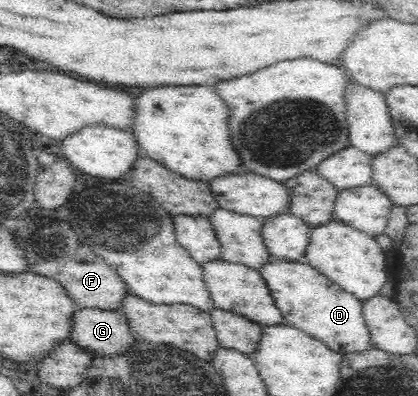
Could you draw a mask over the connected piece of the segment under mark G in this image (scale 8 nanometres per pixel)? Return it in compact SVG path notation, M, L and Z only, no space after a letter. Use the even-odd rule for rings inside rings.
M77 308L70 322L70 340L92 354L124 353L135 340L130 335L128 319L119 310Z

